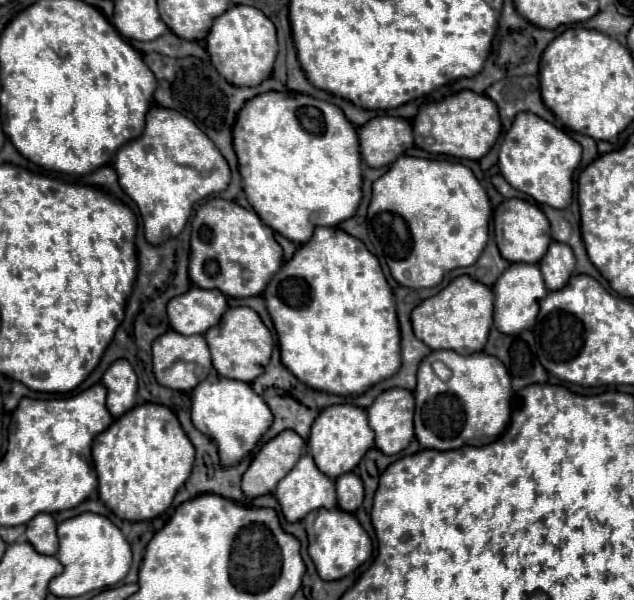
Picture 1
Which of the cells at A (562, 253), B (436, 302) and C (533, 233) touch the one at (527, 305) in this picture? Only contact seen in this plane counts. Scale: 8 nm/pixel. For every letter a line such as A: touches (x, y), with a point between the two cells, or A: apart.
A: touches (542, 277)
B: touches (493, 305)
C: touches (524, 262)

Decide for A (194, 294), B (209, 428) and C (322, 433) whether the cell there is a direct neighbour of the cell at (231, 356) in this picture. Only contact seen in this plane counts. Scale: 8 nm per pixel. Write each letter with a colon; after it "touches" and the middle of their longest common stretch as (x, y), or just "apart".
A: touches (217, 322)
B: touches (234, 379)
C: apart

